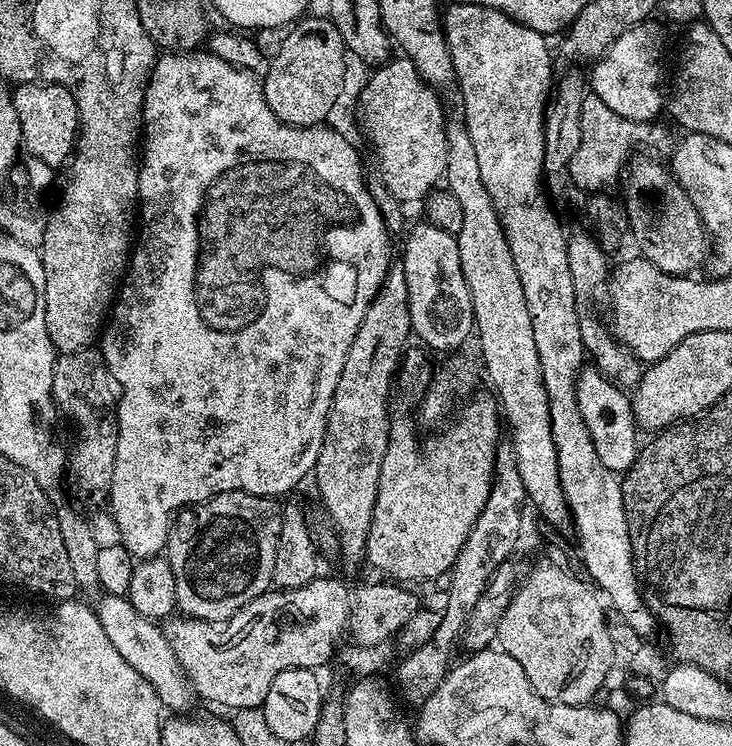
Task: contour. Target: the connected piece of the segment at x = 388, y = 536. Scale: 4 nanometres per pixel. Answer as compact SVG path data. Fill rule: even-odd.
M488 396L474 397L460 413L457 411L451 417L447 426L437 431L441 431L437 436L430 437L421 448L414 420L412 425L408 416L391 417L386 458L382 458L382 474L378 474L378 498L374 502L374 518L370 522L366 549L367 563L385 572L389 581L432 580L443 572L445 575L458 558L474 522L478 522L478 514L482 514L482 506L486 506L486 498L492 489L496 450L502 444L502 413L497 401Z

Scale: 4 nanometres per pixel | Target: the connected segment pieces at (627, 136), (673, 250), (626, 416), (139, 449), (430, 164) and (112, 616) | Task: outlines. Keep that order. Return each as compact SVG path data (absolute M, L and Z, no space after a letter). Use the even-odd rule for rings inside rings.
M588 94L582 102L582 138L578 141L578 150L574 158L570 158L568 178L573 185L585 188L585 193L596 194L608 190L616 179L621 179L630 157L632 148L640 148L643 144L652 144L656 140L656 132L651 123L634 122L630 118L622 118L622 114L614 114L602 98Z
M637 155L627 165L628 231L632 233L632 244L639 255L658 270L671 276L687 276L695 268L705 267L710 256L710 240L704 231L704 220L698 214L694 202L682 190L667 167L648 156Z
M588 366L581 371L576 401L578 410L586 422L586 430L590 430L590 436L594 438L594 448L598 450L598 458L602 458L602 466L617 474L627 472L642 447L642 440L636 437L638 425L632 413L629 393L616 381L603 376L599 368Z
M189 50L164 54L157 59L152 67L152 75L144 88L144 122L142 125L142 159L140 165L140 181L138 182L138 231L134 236L134 247L130 252L130 259L126 275L118 289L118 295L110 309L106 327L98 340L98 351L104 358L104 365L112 375L112 382L118 389L116 402L116 425L118 426L118 446L114 458L114 474L112 475L112 516L116 519L116 528L120 531L119 543L133 558L158 556L165 551L168 542L168 531L172 529L172 522L177 512L187 508L189 504L200 504L223 492L245 492L255 496L271 496L284 498L289 495L291 488L296 488L304 479L313 475L318 454L322 450L322 442L326 434L326 422L330 414L330 402L334 398L334 386L338 386L338 374L342 374L342 362L346 362L346 354L350 350L350 342L354 342L354 334L358 334L358 326L362 318L366 318L366 310L370 302L380 293L380 283L386 278L390 267L388 261L388 228L380 208L372 198L369 185L364 185L364 174L360 170L360 156L356 148L340 132L328 128L324 124L315 124L309 128L295 128L282 122L266 106L264 85L261 77L246 68L239 68L216 57L209 50Z
M392 58L379 65L373 71L376 73L365 82L360 92L360 128L376 155L379 183L384 184L401 205L408 206L415 200L423 201L443 181L446 170L446 108L441 93L420 77L414 62L407 58L399 59Z
M101 595L101 600L94 604L96 616L102 622L102 630L106 630L106 638L110 638L110 642L114 642L114 650L118 650L118 654L122 654L122 658L126 658L126 662L130 662L130 666L134 666L134 670L138 670L138 674L142 678L146 678L146 682L150 682L150 686L155 690L161 705L165 709L180 708L176 710L184 710L191 700L194 700L192 686L184 677L180 670L178 658L174 658L174 650L170 650L170 642L164 637L163 627L155 620L148 620L142 614L138 614L138 610L134 610L134 606L129 602L127 596L109 596Z

